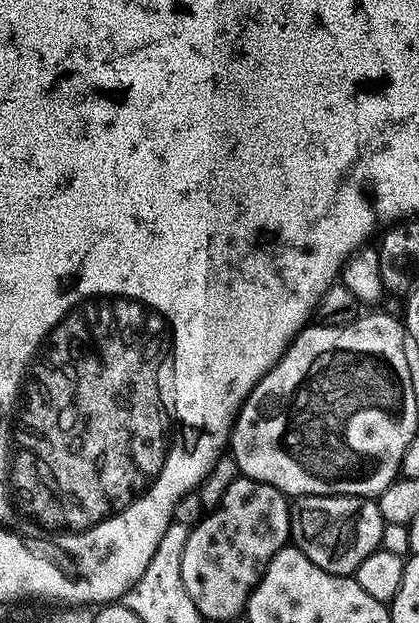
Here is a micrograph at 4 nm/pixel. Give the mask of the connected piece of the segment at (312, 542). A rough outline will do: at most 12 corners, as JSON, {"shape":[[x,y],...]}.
{"shape":[[302,495],[291,542],[318,569],[355,576],[380,547],[377,500]]}

